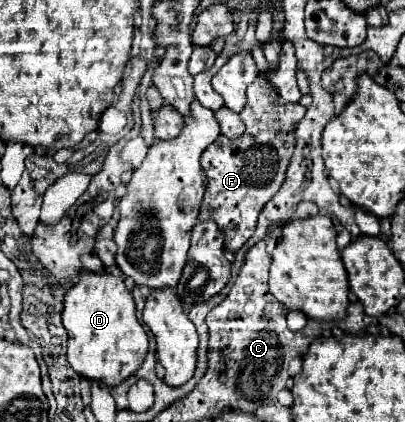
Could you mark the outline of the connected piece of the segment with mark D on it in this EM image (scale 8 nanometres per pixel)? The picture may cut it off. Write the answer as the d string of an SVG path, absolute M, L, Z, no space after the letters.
M83 271L79 275L79 283L73 285L67 295L65 295L65 309L63 309L63 325L67 329L69 335L69 343L67 343L67 361L69 365L85 379L89 381L99 381L105 387L117 387L121 385L125 379L129 379L131 375L135 375L139 371L139 367L145 361L147 355L147 347L149 347L149 339L147 333L143 331L143 327L139 325L137 317L135 317L135 303L131 293L125 289L123 281L119 277L115 277L113 273L89 273Z

